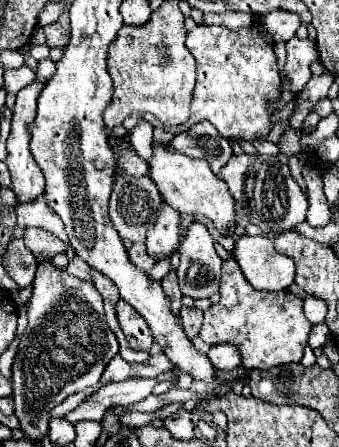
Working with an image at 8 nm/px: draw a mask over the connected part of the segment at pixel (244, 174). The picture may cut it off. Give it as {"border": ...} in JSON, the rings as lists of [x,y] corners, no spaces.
{"border":[[[234,155],[218,177],[228,185],[236,203],[248,215],[250,223],[258,225],[262,231],[290,231],[306,219],[308,197],[292,179],[290,169],[282,165],[272,155]]]}

